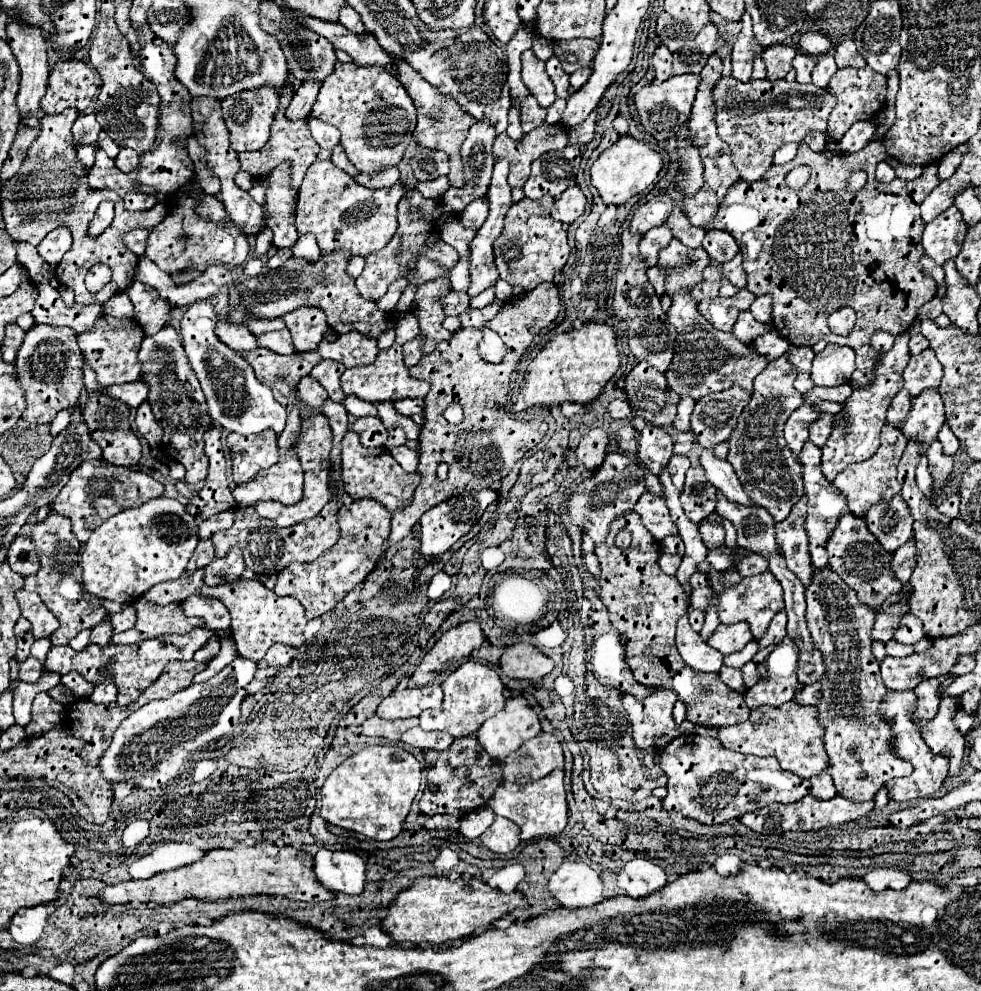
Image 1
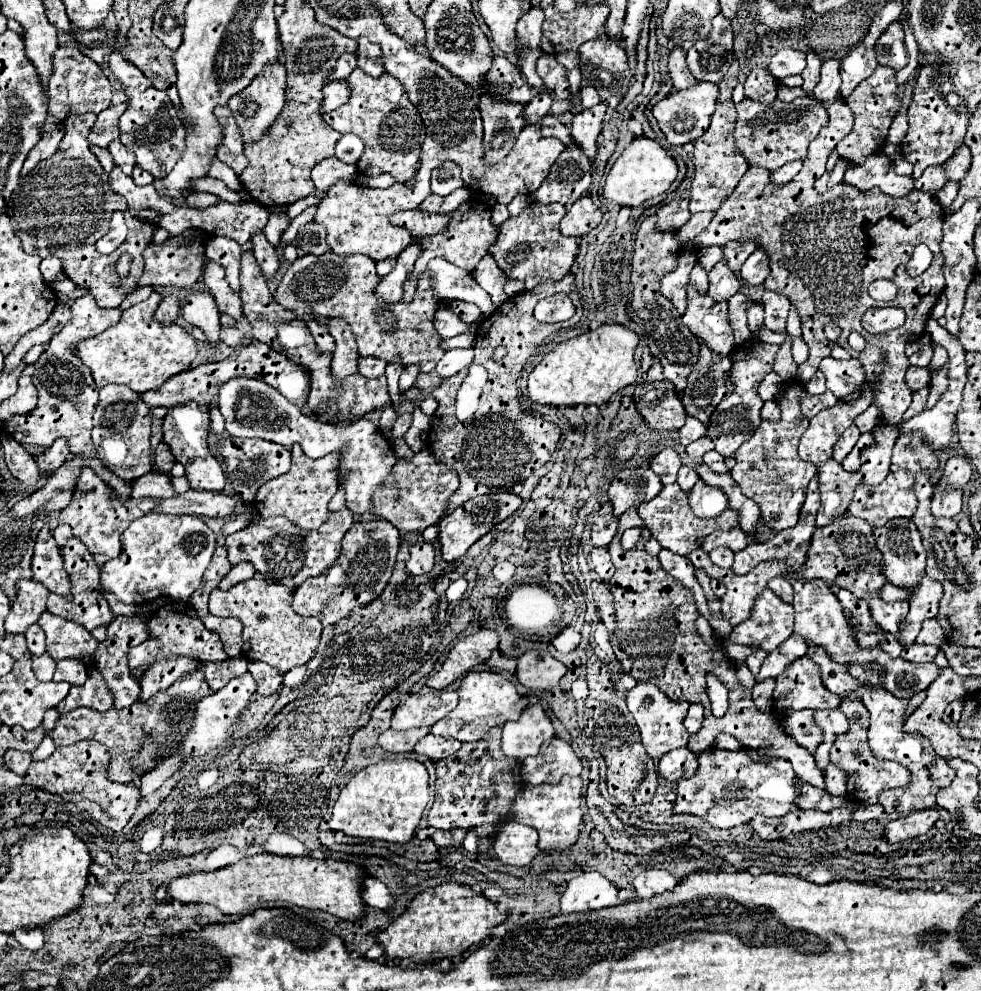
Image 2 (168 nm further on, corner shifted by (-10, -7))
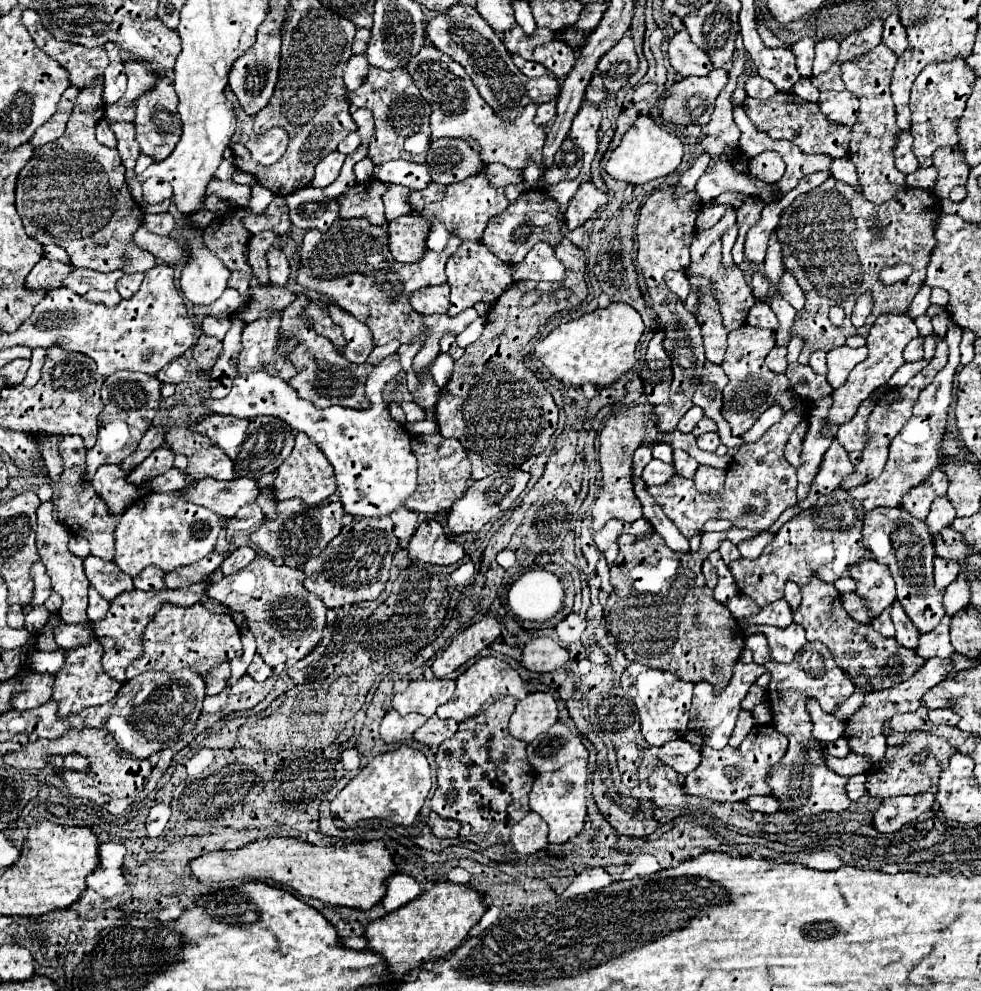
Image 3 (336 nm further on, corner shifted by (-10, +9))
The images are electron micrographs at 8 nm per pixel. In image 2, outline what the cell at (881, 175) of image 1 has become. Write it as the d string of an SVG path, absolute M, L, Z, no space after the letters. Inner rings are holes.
M878 153L868 156L866 164L850 166L844 174L844 182L854 184L860 190L870 190L878 186L888 196L904 196L914 188L910 176L898 176L894 172L892 158Z

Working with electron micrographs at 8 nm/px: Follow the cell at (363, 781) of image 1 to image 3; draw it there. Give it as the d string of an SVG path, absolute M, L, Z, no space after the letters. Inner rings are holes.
M400 746L368 762L368 766L362 768L360 774L354 780L350 780L330 802L330 810L346 824L366 818L382 818L394 824L410 826L416 820L420 808L424 806L430 786L432 780L430 780L430 766L426 756L410 746Z

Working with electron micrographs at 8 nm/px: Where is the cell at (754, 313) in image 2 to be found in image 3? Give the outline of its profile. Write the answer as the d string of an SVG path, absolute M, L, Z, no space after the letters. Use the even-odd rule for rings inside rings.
M754 272L752 274L752 292L754 292L754 298L756 300L764 300L770 292L770 282L766 282L766 276L762 276L762 272Z

